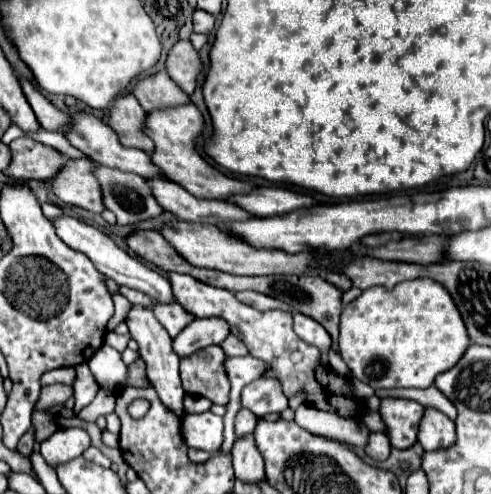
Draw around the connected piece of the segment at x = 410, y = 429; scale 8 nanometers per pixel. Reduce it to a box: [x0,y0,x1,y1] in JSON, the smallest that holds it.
[380,399,424,449]

